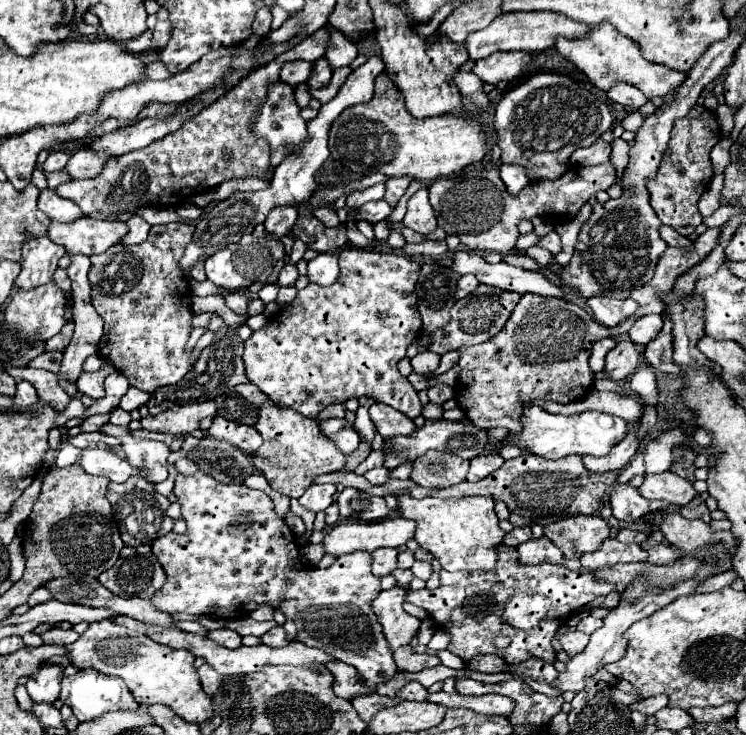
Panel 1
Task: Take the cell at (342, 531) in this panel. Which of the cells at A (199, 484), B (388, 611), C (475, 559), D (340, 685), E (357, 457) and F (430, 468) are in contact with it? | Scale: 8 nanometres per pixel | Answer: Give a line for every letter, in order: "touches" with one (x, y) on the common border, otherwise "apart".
A: touches (354, 552)
B: apart
C: touches (411, 520)
D: apart
E: apart
F: apart

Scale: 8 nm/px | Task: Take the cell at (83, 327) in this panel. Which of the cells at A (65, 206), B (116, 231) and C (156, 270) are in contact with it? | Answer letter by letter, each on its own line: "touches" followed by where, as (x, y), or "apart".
A: apart
B: touches (80, 253)
C: touches (92, 304)

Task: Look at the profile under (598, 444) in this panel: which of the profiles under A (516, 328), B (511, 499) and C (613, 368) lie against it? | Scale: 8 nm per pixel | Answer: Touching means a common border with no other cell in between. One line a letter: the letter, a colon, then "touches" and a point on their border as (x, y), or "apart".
A: touches (521, 421)
B: touches (556, 458)
C: apart

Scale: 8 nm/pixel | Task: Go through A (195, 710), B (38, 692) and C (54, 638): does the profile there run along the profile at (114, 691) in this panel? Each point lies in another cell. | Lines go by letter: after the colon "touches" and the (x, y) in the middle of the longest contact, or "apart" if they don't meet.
A: touches (114, 675)
B: touches (60, 687)
C: apart

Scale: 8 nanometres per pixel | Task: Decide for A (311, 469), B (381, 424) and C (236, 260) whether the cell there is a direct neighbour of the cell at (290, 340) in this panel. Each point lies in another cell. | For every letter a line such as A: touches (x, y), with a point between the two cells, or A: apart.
A: touches (293, 411)
B: touches (395, 408)
C: apart

